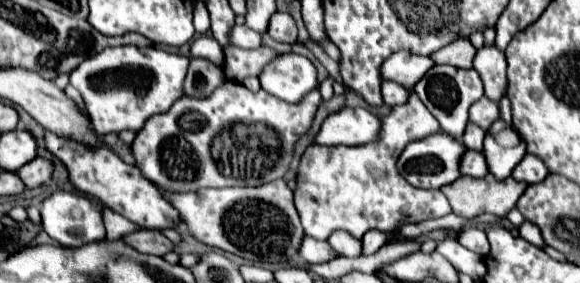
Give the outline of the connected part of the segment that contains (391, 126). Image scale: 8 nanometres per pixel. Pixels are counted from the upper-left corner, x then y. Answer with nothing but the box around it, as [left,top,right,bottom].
[295,89,451,241]

